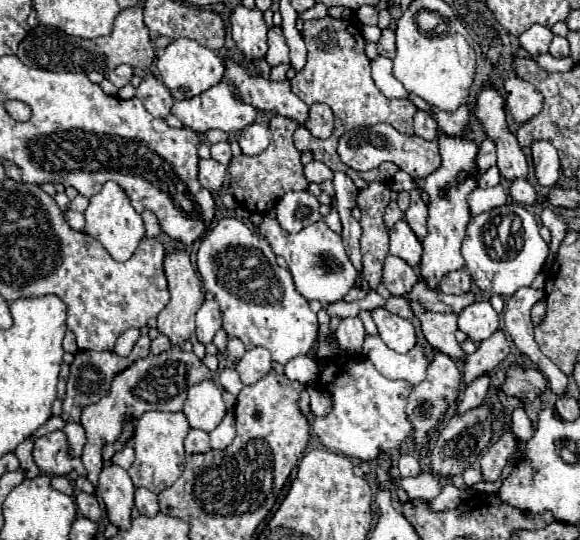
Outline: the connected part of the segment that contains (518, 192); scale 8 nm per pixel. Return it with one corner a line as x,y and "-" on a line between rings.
516,180
516,182
510,186
510,196
512,196
516,202
524,204
524,206
532,206
532,204
538,202
538,196
536,196
534,186
532,186
530,182
526,182
526,180

